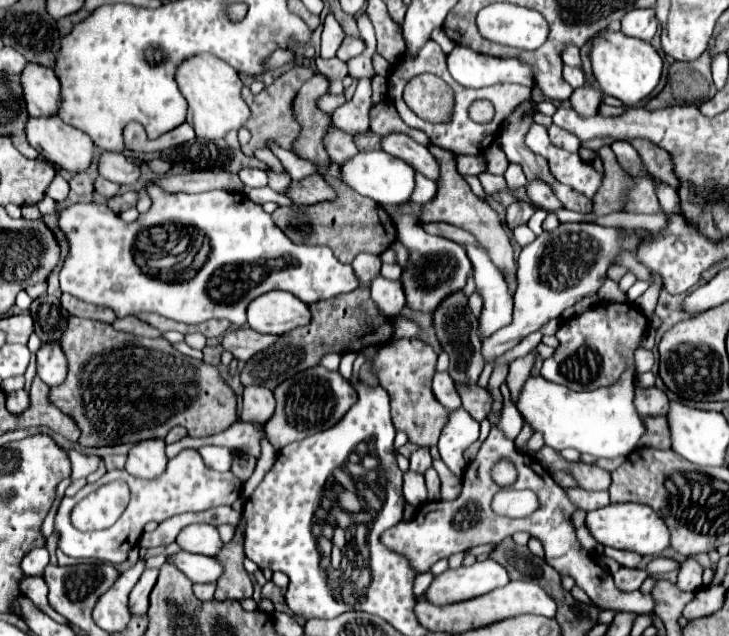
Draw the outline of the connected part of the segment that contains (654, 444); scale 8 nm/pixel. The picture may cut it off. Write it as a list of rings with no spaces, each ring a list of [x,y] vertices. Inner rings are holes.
[[[657,416],[657,418],[645,418],[645,436],[641,436],[639,446],[649,446],[649,448],[667,448],[667,418]]]

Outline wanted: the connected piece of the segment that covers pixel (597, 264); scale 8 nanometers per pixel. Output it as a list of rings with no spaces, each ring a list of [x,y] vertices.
[[[573,222],[559,224],[557,230],[543,232],[539,238],[535,238],[535,242],[527,244],[521,250],[519,260],[517,260],[517,266],[519,266],[519,270],[517,270],[519,286],[517,286],[517,292],[515,292],[513,322],[483,340],[481,354],[483,354],[485,362],[489,362],[489,360],[501,356],[503,352],[507,352],[509,348],[513,348],[515,344],[519,344],[527,334],[537,332],[551,318],[559,318],[563,314],[563,310],[567,310],[575,302],[583,300],[585,296],[595,294],[601,288],[601,284],[605,280],[607,266],[613,264],[615,254],[621,252],[621,250],[633,250],[633,248],[635,248],[635,238],[631,234],[627,234],[625,238],[621,238],[617,228],[603,228],[599,224],[573,224]]]

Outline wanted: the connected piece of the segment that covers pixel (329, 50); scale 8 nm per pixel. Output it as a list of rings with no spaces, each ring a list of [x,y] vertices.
[[[329,12],[325,16],[325,22],[323,22],[323,36],[321,36],[321,58],[333,58],[337,48],[341,46],[345,34],[343,34],[343,28],[339,26],[339,22],[335,20],[333,12]]]

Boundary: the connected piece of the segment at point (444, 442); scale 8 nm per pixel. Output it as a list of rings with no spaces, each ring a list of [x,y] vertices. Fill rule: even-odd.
[[[465,408],[451,410],[447,424],[441,430],[439,452],[443,462],[457,476],[461,476],[465,470],[465,460],[463,460],[465,448],[473,444],[477,438],[479,438],[479,422],[473,420],[473,416]]]

